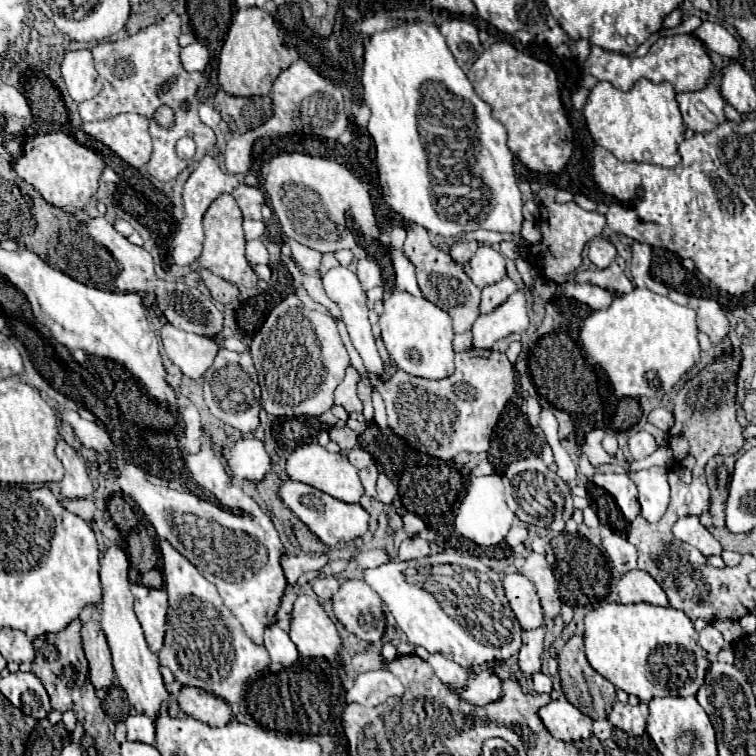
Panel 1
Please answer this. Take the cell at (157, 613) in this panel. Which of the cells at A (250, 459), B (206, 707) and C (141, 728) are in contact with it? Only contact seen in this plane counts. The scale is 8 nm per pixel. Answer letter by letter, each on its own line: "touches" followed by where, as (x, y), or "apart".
A: apart
B: apart
C: apart

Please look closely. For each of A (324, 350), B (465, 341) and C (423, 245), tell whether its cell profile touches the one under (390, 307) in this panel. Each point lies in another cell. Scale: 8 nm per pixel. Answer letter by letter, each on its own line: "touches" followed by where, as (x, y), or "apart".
A: apart
B: touches (452, 343)
C: touches (441, 309)

